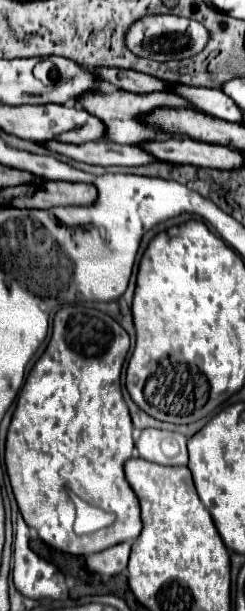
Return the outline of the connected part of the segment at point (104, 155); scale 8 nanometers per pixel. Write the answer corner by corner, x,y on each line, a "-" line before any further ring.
44,141
44,147
48,151
60,153
68,159
90,163
90,165
146,165
150,161
156,161
148,153
142,153
136,145
118,145
112,141
88,141
82,145
72,143
60,143
60,141

